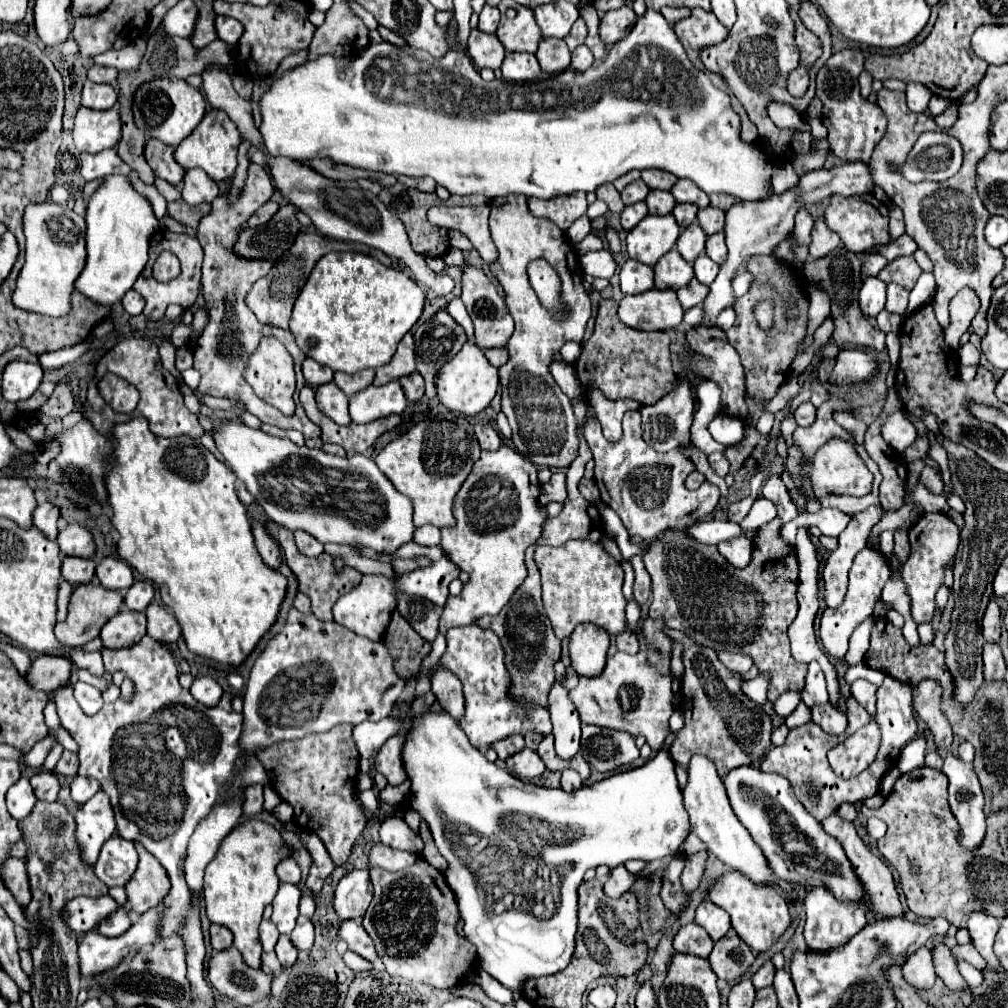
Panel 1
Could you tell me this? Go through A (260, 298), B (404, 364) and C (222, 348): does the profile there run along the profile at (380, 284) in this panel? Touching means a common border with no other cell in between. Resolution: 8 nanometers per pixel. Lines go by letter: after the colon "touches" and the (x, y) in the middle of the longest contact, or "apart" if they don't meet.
A: touches (321, 258)
B: touches (394, 353)
C: touches (297, 343)

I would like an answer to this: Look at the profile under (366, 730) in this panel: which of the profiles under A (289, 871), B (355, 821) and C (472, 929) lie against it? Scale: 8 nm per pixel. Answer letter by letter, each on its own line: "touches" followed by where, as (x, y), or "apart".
A: apart
B: touches (353, 742)
C: touches (410, 728)

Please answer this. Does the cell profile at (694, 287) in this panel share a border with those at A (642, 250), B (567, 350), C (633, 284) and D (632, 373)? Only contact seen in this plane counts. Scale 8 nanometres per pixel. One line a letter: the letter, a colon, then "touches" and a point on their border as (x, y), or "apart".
A: apart
B: apart
C: apart
D: apart

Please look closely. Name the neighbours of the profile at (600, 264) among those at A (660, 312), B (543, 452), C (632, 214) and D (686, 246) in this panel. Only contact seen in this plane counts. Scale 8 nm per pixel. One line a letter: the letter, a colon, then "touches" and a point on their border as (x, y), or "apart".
A: apart
B: touches (579, 265)
C: apart
D: apart

